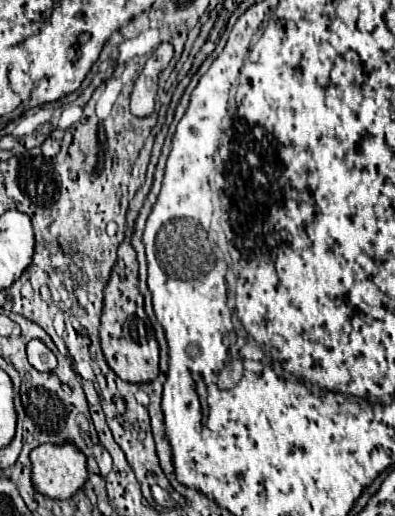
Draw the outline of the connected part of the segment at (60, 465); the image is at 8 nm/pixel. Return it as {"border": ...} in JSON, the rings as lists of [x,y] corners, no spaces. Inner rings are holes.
{"border":[[[44,443],[44,445],[34,447],[30,453],[30,475],[32,475],[34,489],[38,493],[42,493],[50,499],[70,499],[72,495],[76,495],[82,489],[82,485],[88,479],[86,457],[72,443],[64,443],[64,445]]]}

